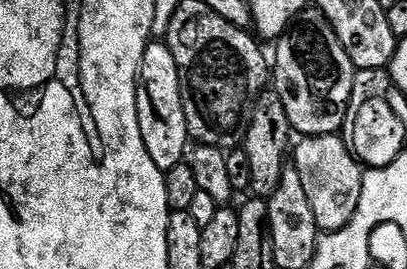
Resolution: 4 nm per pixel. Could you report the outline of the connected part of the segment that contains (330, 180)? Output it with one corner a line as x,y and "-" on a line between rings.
341,136
302,137
299,142
292,149
292,168
300,171
300,183
304,183
312,215
316,215
316,223
323,234
340,231
358,210
363,166

